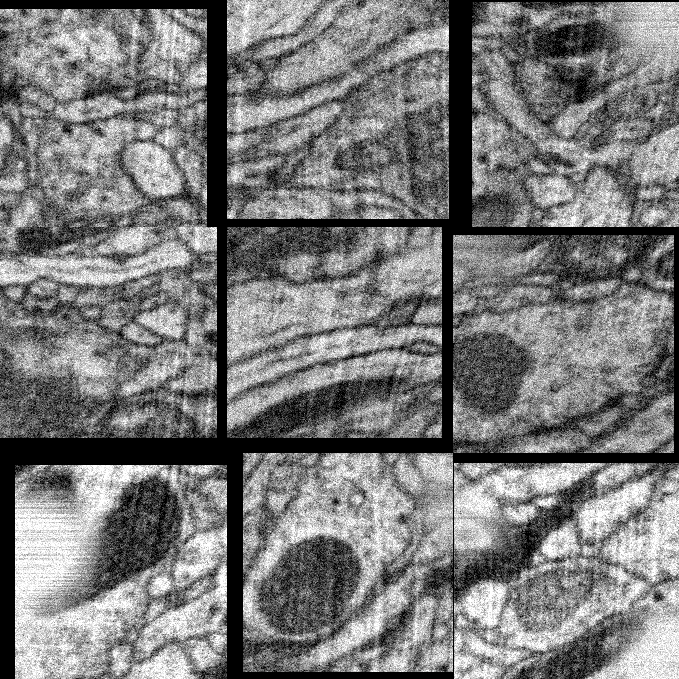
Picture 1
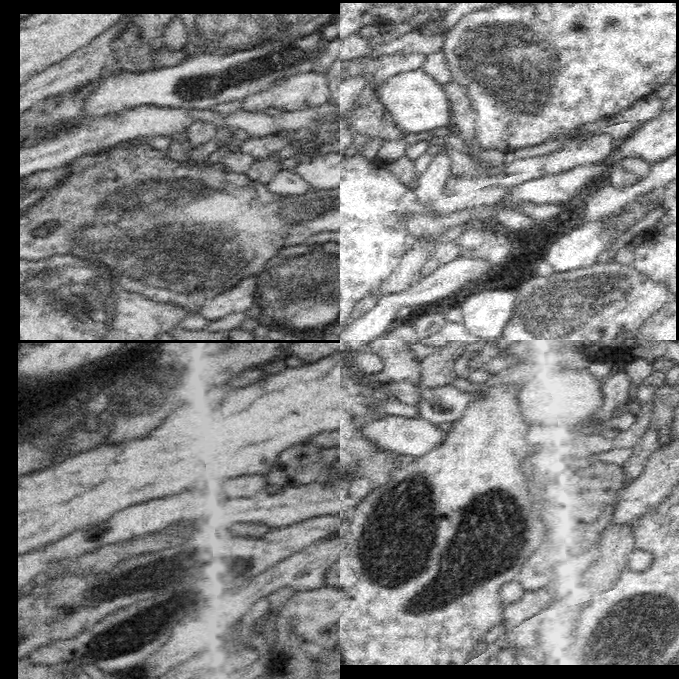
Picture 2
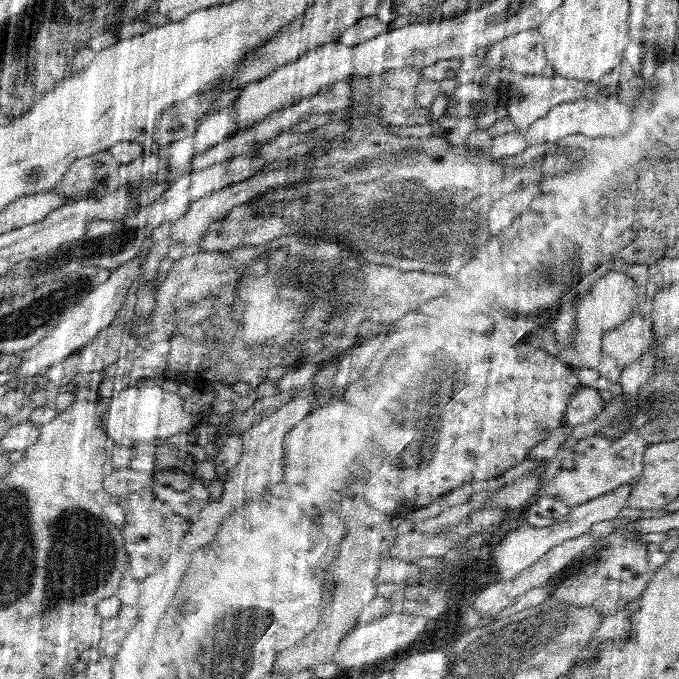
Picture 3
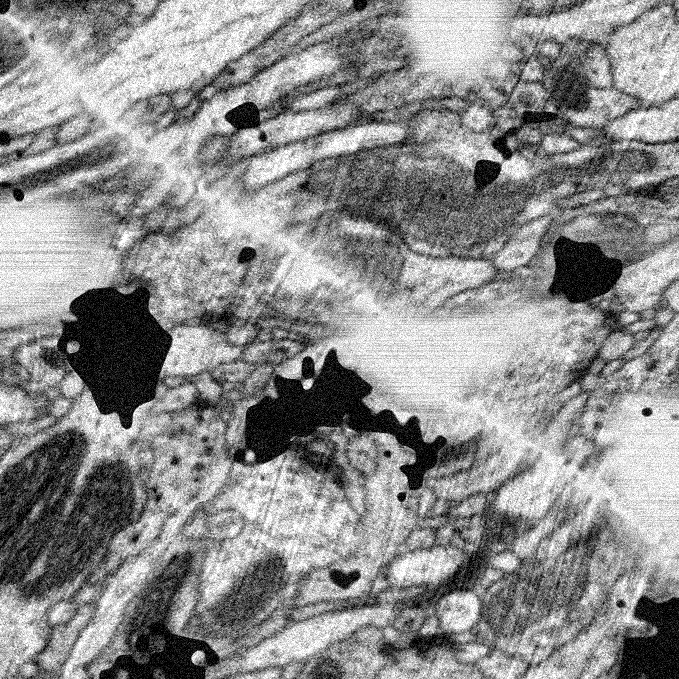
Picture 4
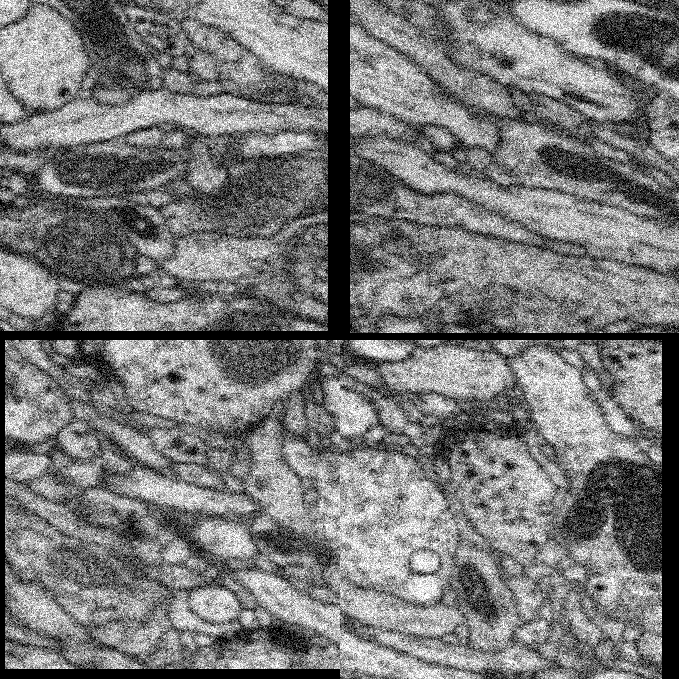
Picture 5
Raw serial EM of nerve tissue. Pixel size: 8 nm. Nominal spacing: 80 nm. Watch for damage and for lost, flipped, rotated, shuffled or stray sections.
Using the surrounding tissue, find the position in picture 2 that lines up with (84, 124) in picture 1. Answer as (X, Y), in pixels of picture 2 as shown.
(356, 60)

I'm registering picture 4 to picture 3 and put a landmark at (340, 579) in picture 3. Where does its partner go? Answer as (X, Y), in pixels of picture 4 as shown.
(377, 512)

